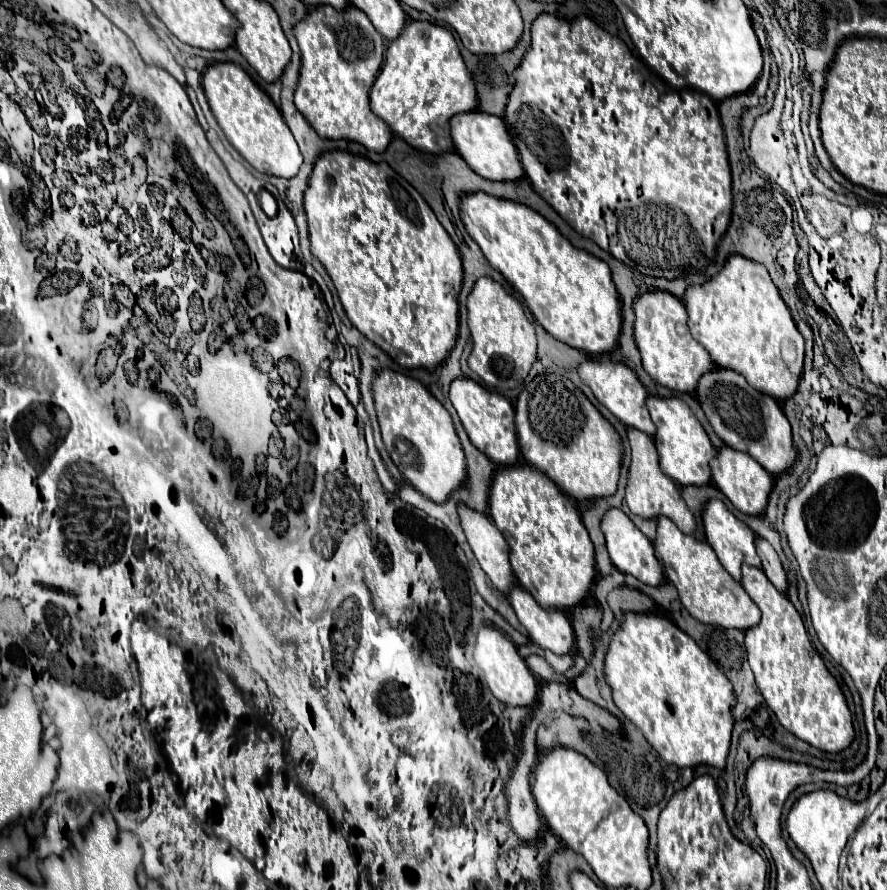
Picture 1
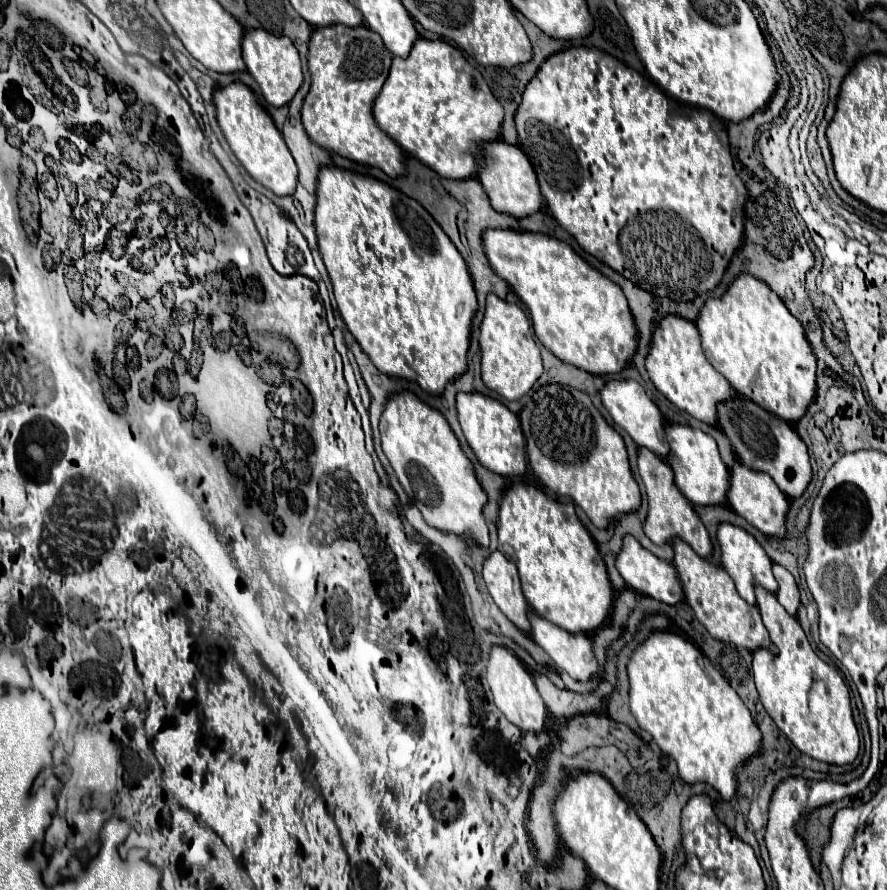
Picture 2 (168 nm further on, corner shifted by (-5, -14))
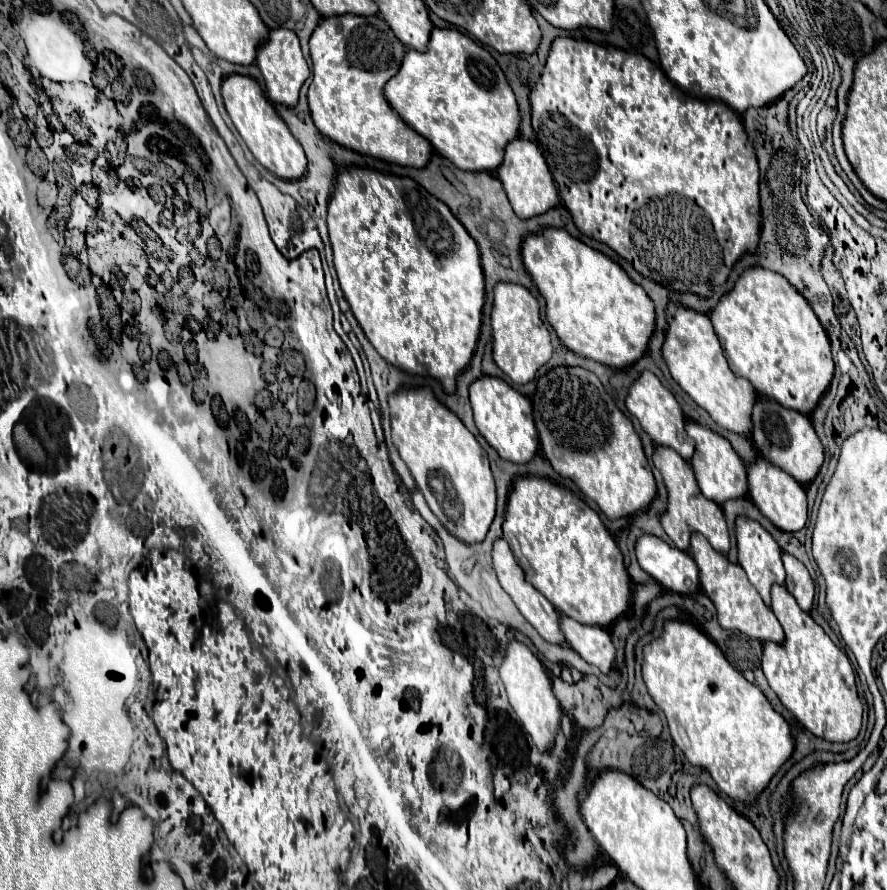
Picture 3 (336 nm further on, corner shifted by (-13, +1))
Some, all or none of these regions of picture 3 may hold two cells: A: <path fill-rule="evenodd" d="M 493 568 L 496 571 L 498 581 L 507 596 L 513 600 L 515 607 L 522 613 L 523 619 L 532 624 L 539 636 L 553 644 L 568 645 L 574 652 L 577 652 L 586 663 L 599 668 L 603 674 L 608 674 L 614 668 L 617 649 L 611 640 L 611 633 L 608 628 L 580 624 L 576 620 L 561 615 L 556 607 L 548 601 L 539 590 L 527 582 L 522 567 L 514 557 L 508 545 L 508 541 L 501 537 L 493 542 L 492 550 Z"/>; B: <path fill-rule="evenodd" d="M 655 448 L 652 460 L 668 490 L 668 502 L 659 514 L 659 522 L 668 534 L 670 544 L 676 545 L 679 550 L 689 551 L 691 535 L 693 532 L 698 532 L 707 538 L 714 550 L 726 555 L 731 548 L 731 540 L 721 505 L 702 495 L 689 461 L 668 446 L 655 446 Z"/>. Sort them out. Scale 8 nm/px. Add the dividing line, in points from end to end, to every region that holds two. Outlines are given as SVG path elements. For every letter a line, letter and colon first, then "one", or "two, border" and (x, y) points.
A: two, border (561, 615), (558, 626), (566, 644)
B: one

